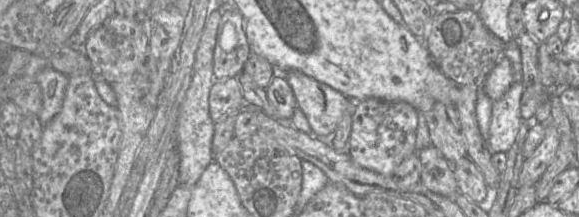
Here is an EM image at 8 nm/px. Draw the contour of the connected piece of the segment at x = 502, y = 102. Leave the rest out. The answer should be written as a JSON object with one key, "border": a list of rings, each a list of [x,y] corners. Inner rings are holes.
{"border":[[[507,43],[503,56],[506,56],[514,70],[514,82],[505,95],[495,101],[489,130],[489,147],[493,153],[507,152],[516,140],[521,122],[521,98],[525,89],[522,81],[522,58],[517,44]]]}

